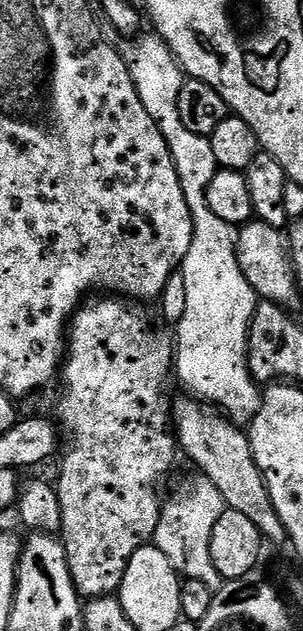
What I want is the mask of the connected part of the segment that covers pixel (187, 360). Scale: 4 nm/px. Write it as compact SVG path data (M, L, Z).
M144 34L133 39L129 43L132 45L128 49L125 47L122 55L128 63L130 78L134 78L138 98L142 98L142 106L146 106L150 118L154 118L158 130L162 130L162 138L166 138L170 146L174 166L178 170L182 194L186 194L186 202L190 206L194 226L192 245L182 265L186 282L186 312L180 324L175 325L174 328L174 376L189 388L185 389L195 399L215 406L227 419L233 422L251 422L258 414L262 399L261 385L257 384L248 369L248 331L252 329L252 315L256 312L258 297L250 282L246 282L246 274L242 274L242 266L238 266L233 225L222 222L222 218L218 218L218 214L210 210L208 187L210 182L214 182L218 171L212 141L207 136L199 136L191 130L186 130L182 122L182 114L178 114L178 102L186 73L166 41L159 34L151 35Z

